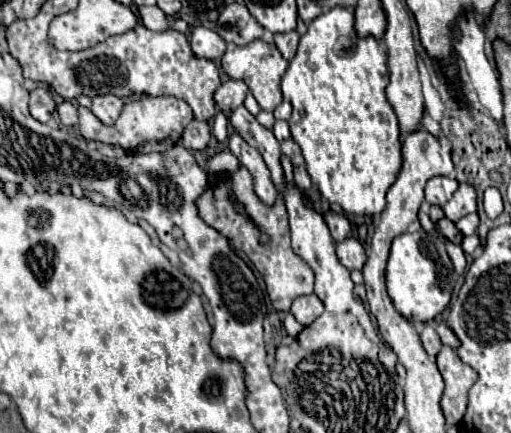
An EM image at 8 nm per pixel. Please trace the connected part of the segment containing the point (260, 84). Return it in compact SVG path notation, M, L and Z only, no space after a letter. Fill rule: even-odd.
M255 39L245 47L229 47L221 59L221 67L223 71L231 77L231 79L241 79L247 83L249 91L253 93L253 97L257 99L259 107L265 111L273 111L281 101L281 77L287 69L287 61L283 59L283 55L279 53L279 49L275 49L275 43L267 43L263 39Z

